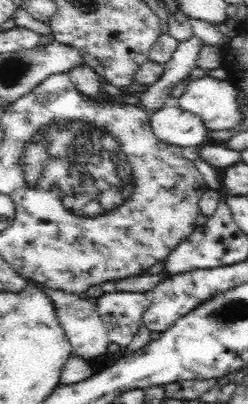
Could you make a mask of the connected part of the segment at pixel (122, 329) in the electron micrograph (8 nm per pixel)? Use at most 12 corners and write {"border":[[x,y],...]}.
{"border":[[106,293],[96,310],[120,354],[141,329],[150,293]]}

